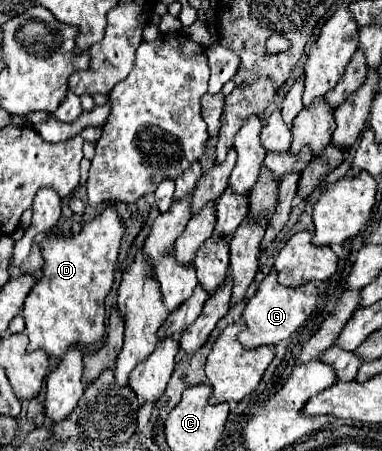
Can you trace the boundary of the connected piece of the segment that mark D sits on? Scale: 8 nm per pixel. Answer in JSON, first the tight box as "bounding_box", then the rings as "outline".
{"bounding_box":[22,204,122,358],"outline":[[[110,204],[86,222],[78,234],[40,234],[34,238],[42,248],[44,266],[40,280],[34,284],[22,306],[30,352],[44,348],[48,356],[60,358],[70,346],[90,348],[104,338],[104,298],[114,282],[114,266],[122,234],[122,218]]]}

